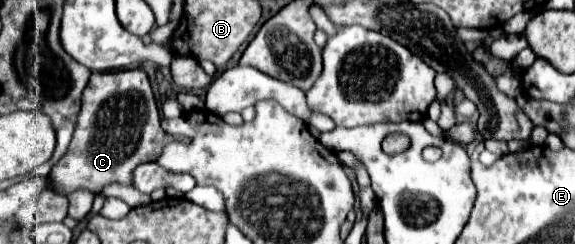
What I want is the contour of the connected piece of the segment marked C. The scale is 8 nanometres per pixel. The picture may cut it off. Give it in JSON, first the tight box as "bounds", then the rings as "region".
{"bounds":[49,67,165,193],"region":[[[141,67],[111,71],[111,73],[93,73],[89,79],[89,85],[83,91],[83,103],[81,103],[81,111],[77,117],[77,127],[75,127],[75,135],[71,139],[69,151],[53,167],[49,177],[53,179],[55,175],[55,183],[57,187],[61,187],[61,191],[89,189],[93,193],[99,193],[101,187],[109,183],[129,185],[133,167],[155,161],[163,145],[165,145],[165,131],[161,129],[159,109],[157,109],[157,101],[155,101],[147,73]]]}

